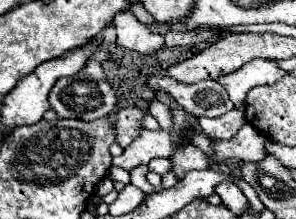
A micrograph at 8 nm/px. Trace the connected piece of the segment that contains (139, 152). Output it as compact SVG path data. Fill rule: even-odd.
M141 130L139 138L131 142L121 156L113 158L113 164L131 170L139 164L149 164L151 158L169 158L171 154L173 154L173 142L165 130L159 132Z

